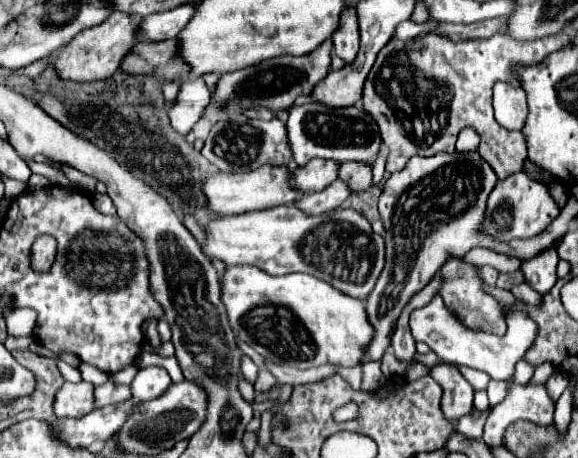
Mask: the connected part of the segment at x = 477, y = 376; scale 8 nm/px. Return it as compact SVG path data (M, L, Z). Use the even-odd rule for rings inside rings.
M455 365L461 375L475 387L475 391L481 391L481 389L487 389L487 385L489 385L489 375L485 375L483 371L475 371L475 369L462 366L462 365Z

